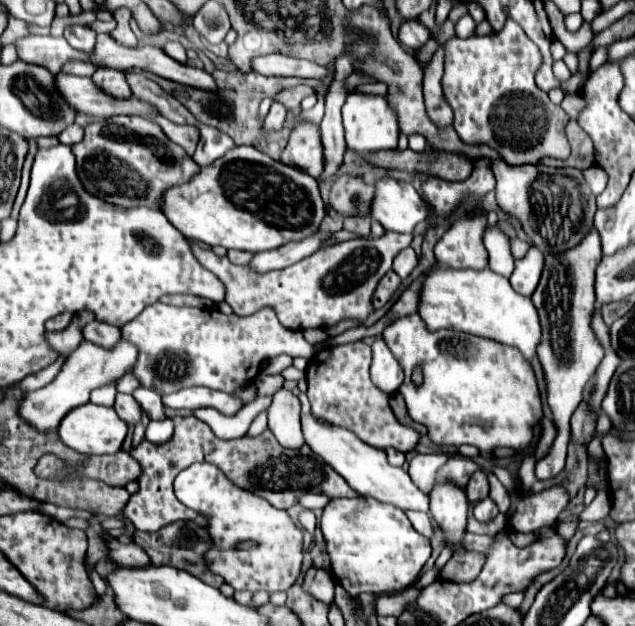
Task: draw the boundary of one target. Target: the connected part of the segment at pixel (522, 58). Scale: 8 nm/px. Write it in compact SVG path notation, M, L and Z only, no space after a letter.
M509 20L503 30L477 38L453 36L443 44L443 50L443 96L453 110L453 128L465 144L487 144L507 164L567 158L565 126L569 116L561 106L549 102L547 92L537 88L535 70L541 64L541 56L519 24Z

